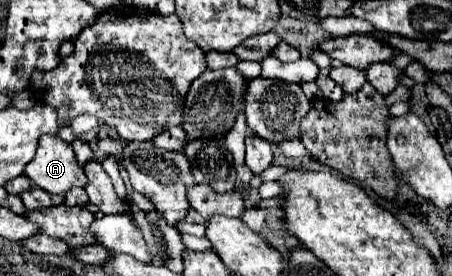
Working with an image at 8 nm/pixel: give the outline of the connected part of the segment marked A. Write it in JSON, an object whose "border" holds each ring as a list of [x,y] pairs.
{"border":[[[41,135],[39,139],[39,147],[35,157],[25,165],[25,175],[41,189],[57,195],[57,193],[65,193],[73,187],[85,187],[85,173],[81,169],[81,165],[75,159],[75,153],[71,149],[69,143],[65,143],[61,137],[55,135]]]}

